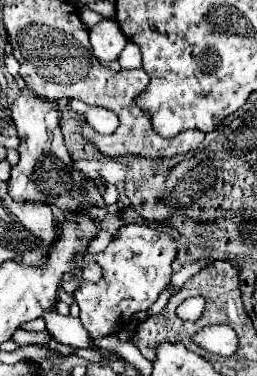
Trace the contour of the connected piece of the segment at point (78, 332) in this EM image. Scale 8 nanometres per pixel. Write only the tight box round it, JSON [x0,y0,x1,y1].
[42,309,96,349]

